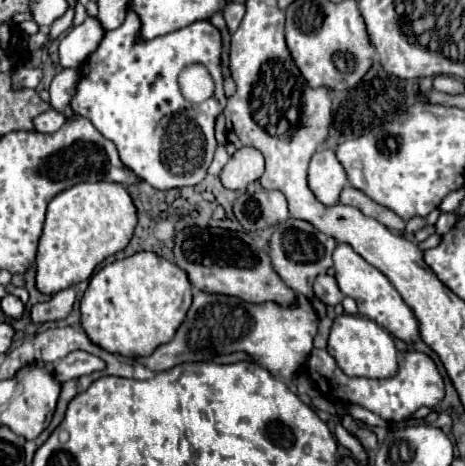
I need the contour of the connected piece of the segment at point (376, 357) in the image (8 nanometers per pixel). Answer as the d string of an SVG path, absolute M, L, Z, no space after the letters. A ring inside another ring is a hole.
M339 315L333 321L329 333L329 355L337 361L339 369L349 377L395 377L399 371L399 359L393 337L375 321L361 315Z

